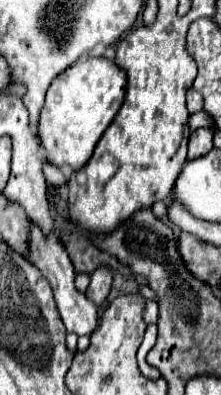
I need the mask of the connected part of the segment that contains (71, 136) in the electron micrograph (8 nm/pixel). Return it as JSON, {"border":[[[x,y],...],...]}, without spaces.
{"border":[[[81,57],[75,65],[65,69],[51,83],[45,105],[39,115],[37,137],[45,149],[45,161],[61,167],[69,165],[73,171],[81,169],[93,155],[93,149],[117,115],[125,97],[127,77],[121,69],[105,57]]]}

